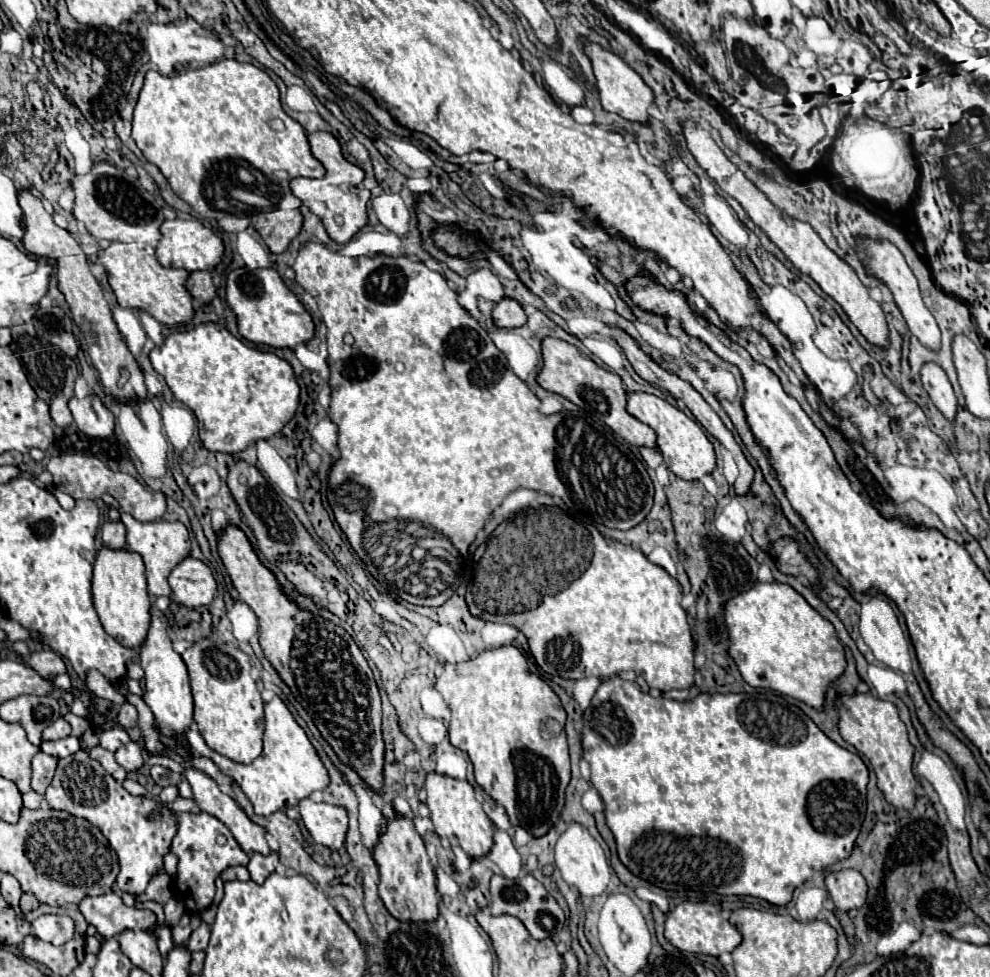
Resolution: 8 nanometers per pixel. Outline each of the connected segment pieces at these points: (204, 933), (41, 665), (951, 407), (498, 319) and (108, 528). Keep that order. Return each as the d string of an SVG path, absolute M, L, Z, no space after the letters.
M201 923L201 925L191 933L187 947L189 947L191 951L203 951L203 949L207 947L207 943L209 943L209 937L211 937L211 927L209 927L207 923Z
M41 649L41 651L37 651L37 653L33 653L31 655L31 659L29 659L29 665L39 673L39 675L43 675L43 677L47 677L47 679L53 679L53 675L59 675L59 673L63 673L63 669L65 669L65 665L63 665L63 659L57 655L57 653L53 653L51 649Z
M929 361L921 367L921 383L925 387L925 391L929 393L931 401L935 403L935 407L947 417L953 419L957 413L957 399L953 395L953 387L945 375L945 371Z
M505 297L499 303L495 303L493 321L495 321L497 327L513 329L513 327L521 327L527 321L527 315L525 315L523 307L515 299Z
M105 519L103 527L101 527L101 537L103 537L103 543L113 547L113 549L119 549L125 545L125 537L127 537L127 529L123 525L123 521L109 521Z

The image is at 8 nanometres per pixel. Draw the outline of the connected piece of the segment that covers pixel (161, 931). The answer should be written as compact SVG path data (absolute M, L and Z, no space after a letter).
M159 923L155 925L155 939L157 939L157 945L159 945L159 951L163 953L163 957L169 953L169 949L173 947L173 935L171 935L171 927L165 925L165 923Z

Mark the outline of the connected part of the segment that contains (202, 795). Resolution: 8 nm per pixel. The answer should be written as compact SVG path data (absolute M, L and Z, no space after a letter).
M187 767L187 769L183 771L183 779L189 781L189 785L191 785L191 789L193 789L193 797L195 797L197 807L199 807L201 811L217 817L221 823L225 823L225 825L229 827L229 831L233 833L233 837L237 839L237 843L241 845L241 849L243 849L247 855L251 855L253 851L255 851L255 853L261 853L261 855L267 855L267 853L271 851L269 845L267 845L267 841L265 841L265 837L263 837L265 829L259 827L259 825L255 825L255 823L243 813L243 809L235 803L235 799L231 799L229 795L225 795L225 793L219 789L219 785L217 785L209 775L205 775L203 771L199 771L199 769L195 769L195 767Z

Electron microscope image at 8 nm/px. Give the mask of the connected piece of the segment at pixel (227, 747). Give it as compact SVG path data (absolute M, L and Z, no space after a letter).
M203 639L181 657L189 669L193 689L193 719L209 749L243 765L255 761L263 751L265 717L259 687L251 677L249 655L231 643Z

